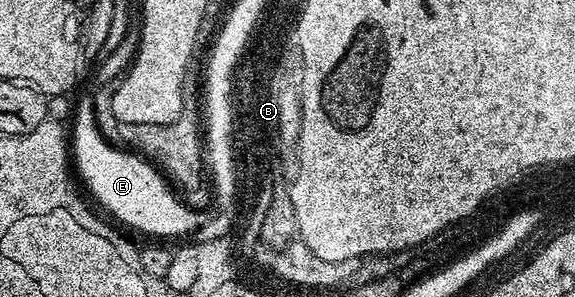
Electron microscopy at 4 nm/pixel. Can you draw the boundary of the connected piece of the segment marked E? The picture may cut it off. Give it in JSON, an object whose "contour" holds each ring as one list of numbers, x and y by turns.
{"contour":[[77,111,74,116,75,124,76,136,74,132,70,140,75,171,81,181,84,179,88,183,89,190,96,195,97,202,106,211,113,212,122,223,129,224,140,232,149,232,152,235,149,237,152,238,184,236,187,232,194,231,196,224,203,222,205,213,189,207,179,195,176,197,177,193,153,165,139,155,121,150,105,140,96,125,94,111]]}

